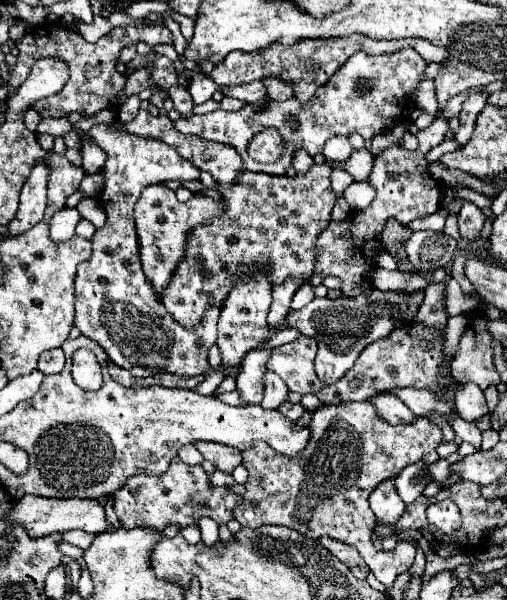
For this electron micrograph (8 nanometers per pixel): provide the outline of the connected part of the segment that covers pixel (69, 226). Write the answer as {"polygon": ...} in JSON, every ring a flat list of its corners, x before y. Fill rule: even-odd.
{"polygon":[[63,208,59,214,53,216,51,222,51,236,53,240,69,240,75,234,75,226,81,220,77,208]]}

